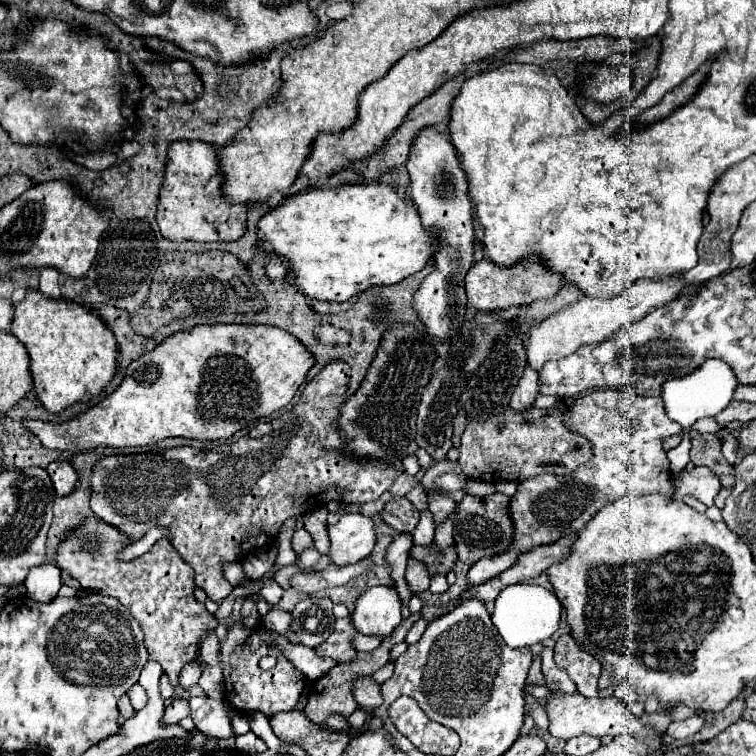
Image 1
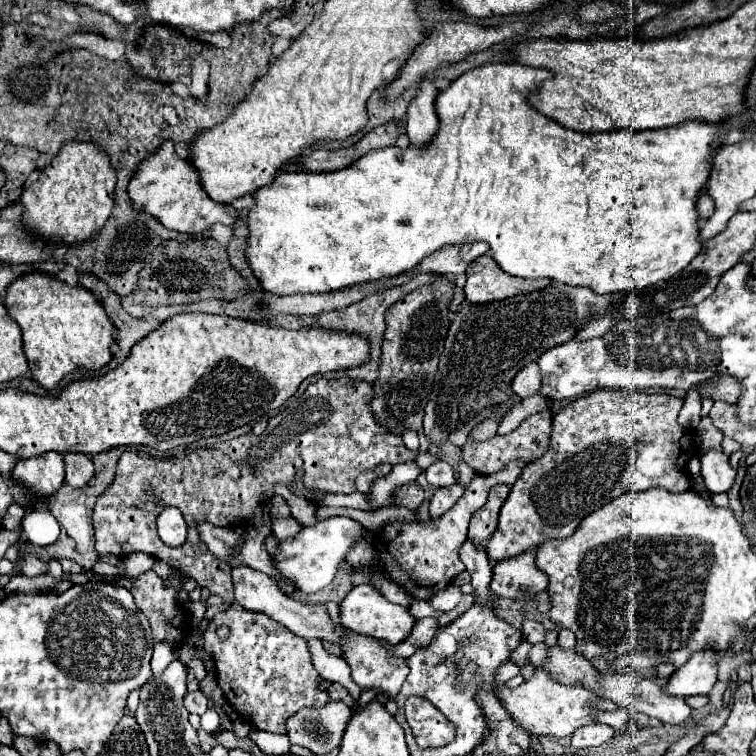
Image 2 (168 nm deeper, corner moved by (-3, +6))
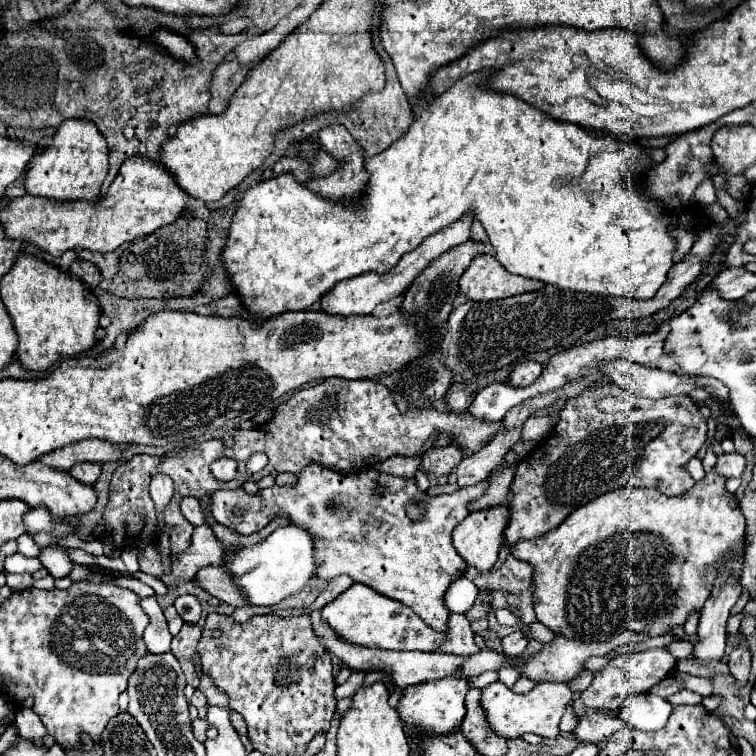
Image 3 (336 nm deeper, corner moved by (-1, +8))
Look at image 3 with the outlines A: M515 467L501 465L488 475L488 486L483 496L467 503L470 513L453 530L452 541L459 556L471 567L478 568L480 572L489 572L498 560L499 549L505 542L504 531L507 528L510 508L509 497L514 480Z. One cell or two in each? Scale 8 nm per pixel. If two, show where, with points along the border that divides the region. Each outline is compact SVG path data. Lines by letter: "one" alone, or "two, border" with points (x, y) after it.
A: two, border (508, 502), (489, 506), (470, 511)

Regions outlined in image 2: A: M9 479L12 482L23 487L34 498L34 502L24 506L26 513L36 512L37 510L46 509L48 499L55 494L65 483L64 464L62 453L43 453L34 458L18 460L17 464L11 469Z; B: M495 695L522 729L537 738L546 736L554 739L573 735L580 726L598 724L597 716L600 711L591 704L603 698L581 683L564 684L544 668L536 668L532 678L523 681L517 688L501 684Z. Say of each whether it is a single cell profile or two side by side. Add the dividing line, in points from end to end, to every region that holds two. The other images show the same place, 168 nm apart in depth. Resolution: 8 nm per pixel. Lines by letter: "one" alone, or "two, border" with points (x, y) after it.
A: one
B: one

